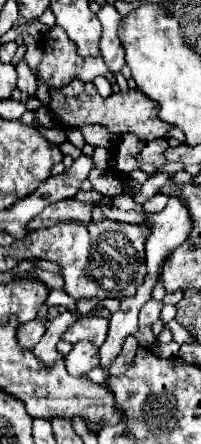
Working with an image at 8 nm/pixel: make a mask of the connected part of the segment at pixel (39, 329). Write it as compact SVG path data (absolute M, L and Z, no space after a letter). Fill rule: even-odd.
M39 318L31 320L29 324L21 324L17 328L17 340L19 340L21 348L33 348L41 340L41 336L45 334L45 330L47 330L45 322L39 320Z

